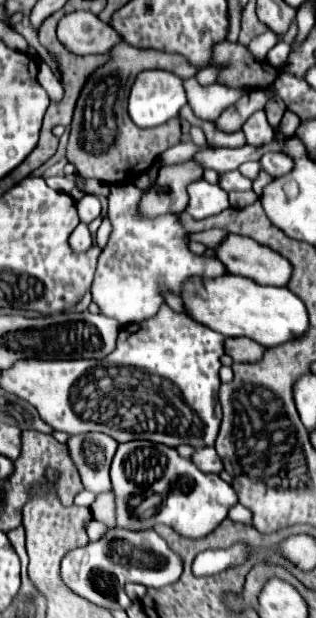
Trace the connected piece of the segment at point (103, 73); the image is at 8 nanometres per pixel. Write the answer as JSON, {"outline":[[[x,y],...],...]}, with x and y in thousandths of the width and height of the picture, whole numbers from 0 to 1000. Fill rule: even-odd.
{"outline":[[[370,70],[370,76],[358,76],[358,83],[345,83],[345,99],[326,102],[307,115],[294,115],[282,121],[282,128],[269,131],[269,141],[256,144],[256,154],[237,170],[237,186],[225,196],[218,231],[212,231],[212,261],[244,270],[244,280],[263,290],[313,290],[345,299],[415,296],[453,277],[465,277],[516,244],[528,244],[535,238],[554,235],[554,228],[541,225],[541,199],[516,199],[484,209],[446,209],[415,196],[415,189],[402,183],[402,170],[389,170],[402,163],[408,144],[415,144],[434,118],[446,118],[459,112],[522,112],[535,118],[554,118],[573,128],[611,125],[623,118],[623,112],[611,105],[598,105],[592,95],[579,95],[573,89],[541,89],[541,86],[491,83],[491,79],[427,79],[402,70]],[[326,163],[339,163],[345,173],[320,189]],[[332,202],[377,202],[377,209],[364,209],[364,222],[345,228],[332,218],[339,215]]]}

